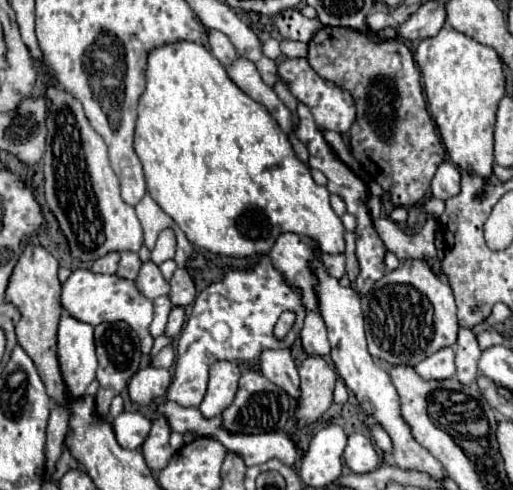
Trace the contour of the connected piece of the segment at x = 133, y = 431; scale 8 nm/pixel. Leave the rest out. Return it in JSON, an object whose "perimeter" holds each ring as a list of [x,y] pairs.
{"perimeter":[[[125,411],[113,419],[115,437],[125,449],[139,449],[151,431],[151,419],[139,411]]]}

